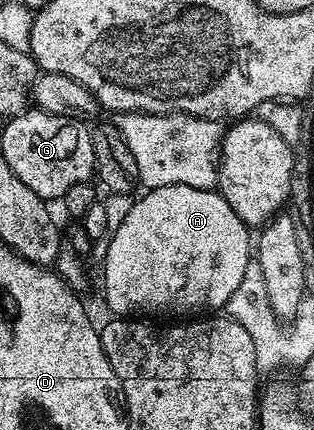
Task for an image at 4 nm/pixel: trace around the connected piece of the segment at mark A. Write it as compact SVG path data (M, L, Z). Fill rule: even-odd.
M161 186L142 193L140 200L136 199L131 205L125 222L110 233L106 241L107 252L101 258L103 264L103 296L107 299L107 308L119 318L199 318L216 310L226 309L229 298L233 298L233 290L241 286L241 278L245 278L245 270L253 263L253 236L250 236L249 225L241 222L237 214L233 214L233 206L225 202L218 190L206 188L197 190L193 186Z

